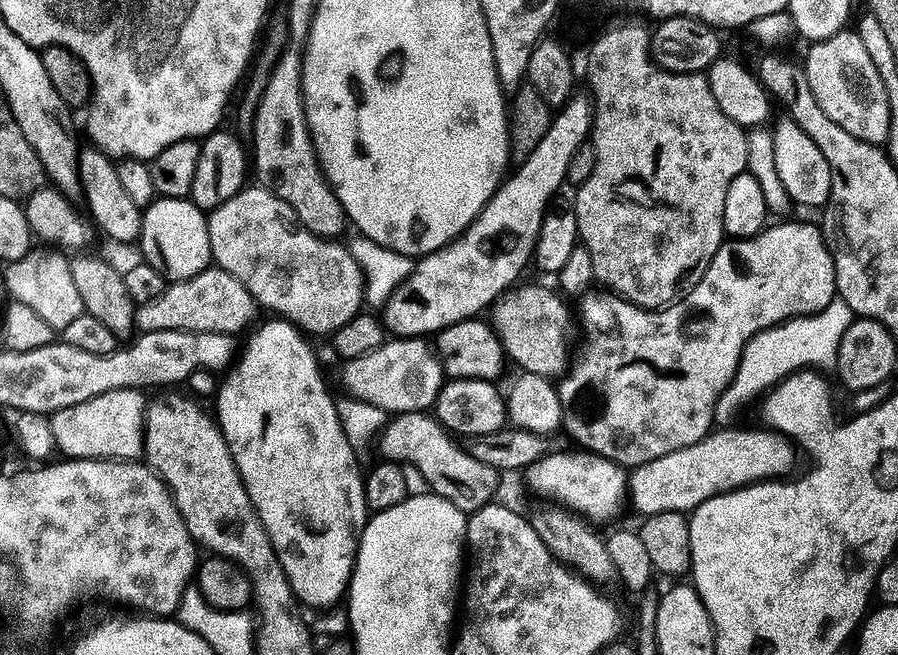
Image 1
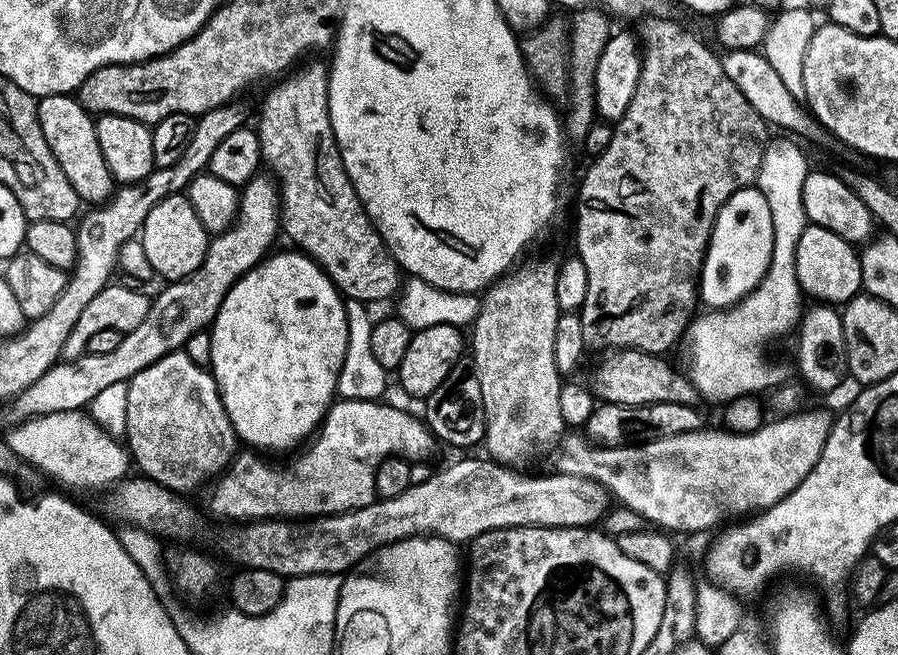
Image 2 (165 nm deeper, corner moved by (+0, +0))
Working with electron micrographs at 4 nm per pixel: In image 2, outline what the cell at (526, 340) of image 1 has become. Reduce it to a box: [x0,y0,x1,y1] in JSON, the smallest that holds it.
[590,349,702,408]

